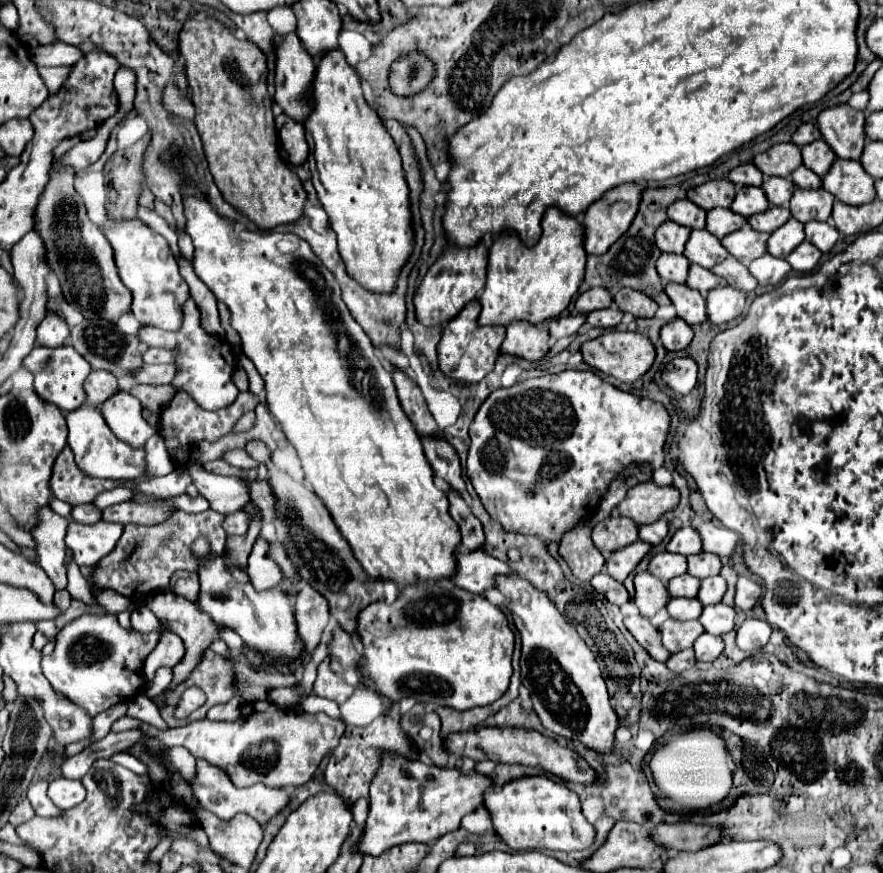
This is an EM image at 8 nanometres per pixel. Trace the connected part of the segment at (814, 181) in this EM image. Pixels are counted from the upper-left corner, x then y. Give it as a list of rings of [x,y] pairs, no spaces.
[[[801,165],[793,171],[793,183],[801,189],[819,189],[821,187],[821,177],[815,175],[811,169],[807,169],[805,165]]]

